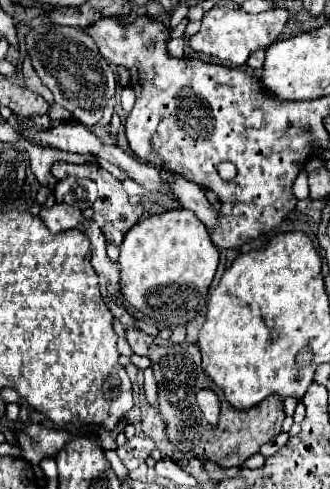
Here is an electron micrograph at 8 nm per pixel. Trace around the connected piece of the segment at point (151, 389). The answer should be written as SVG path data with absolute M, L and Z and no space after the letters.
M147 368L145 370L145 384L143 384L143 390L145 390L145 396L149 400L149 404L157 404L157 382L155 382L155 376L153 376L153 370Z

